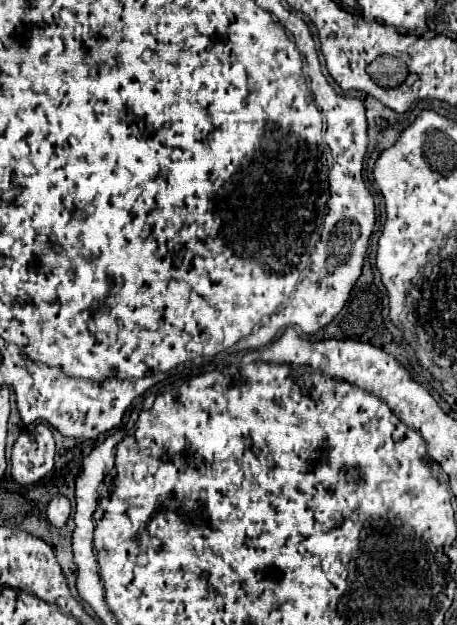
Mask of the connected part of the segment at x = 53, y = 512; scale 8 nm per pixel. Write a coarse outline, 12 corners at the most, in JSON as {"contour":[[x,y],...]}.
{"contour":[[54,495],[48,521],[62,527],[70,517],[70,499]]}

